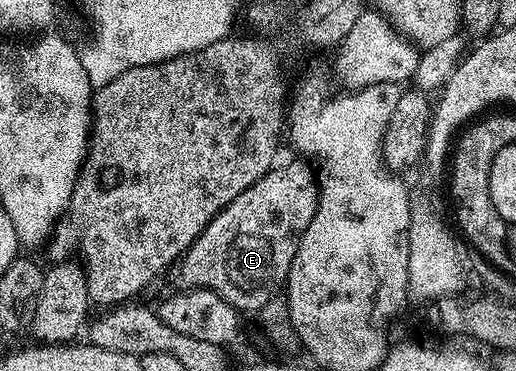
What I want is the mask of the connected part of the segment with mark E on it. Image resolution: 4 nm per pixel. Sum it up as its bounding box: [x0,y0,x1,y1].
[178,161,319,312]

